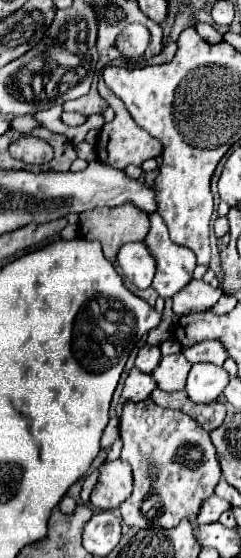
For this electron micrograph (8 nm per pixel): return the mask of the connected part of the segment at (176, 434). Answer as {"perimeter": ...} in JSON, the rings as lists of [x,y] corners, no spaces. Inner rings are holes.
{"perimeter":[[[151,398],[125,404],[119,430],[123,440],[121,458],[133,468],[133,492],[119,506],[123,522],[141,528],[153,524],[173,528],[183,518],[195,520],[201,500],[211,496],[221,480],[221,468],[209,432],[181,410],[161,408]]]}

